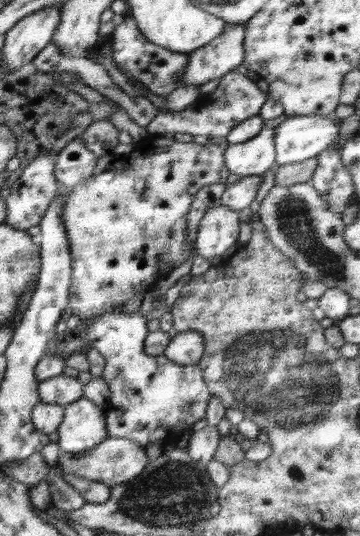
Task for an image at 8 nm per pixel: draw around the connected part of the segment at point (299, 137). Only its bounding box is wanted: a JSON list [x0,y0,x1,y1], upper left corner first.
[276,115,340,165]

